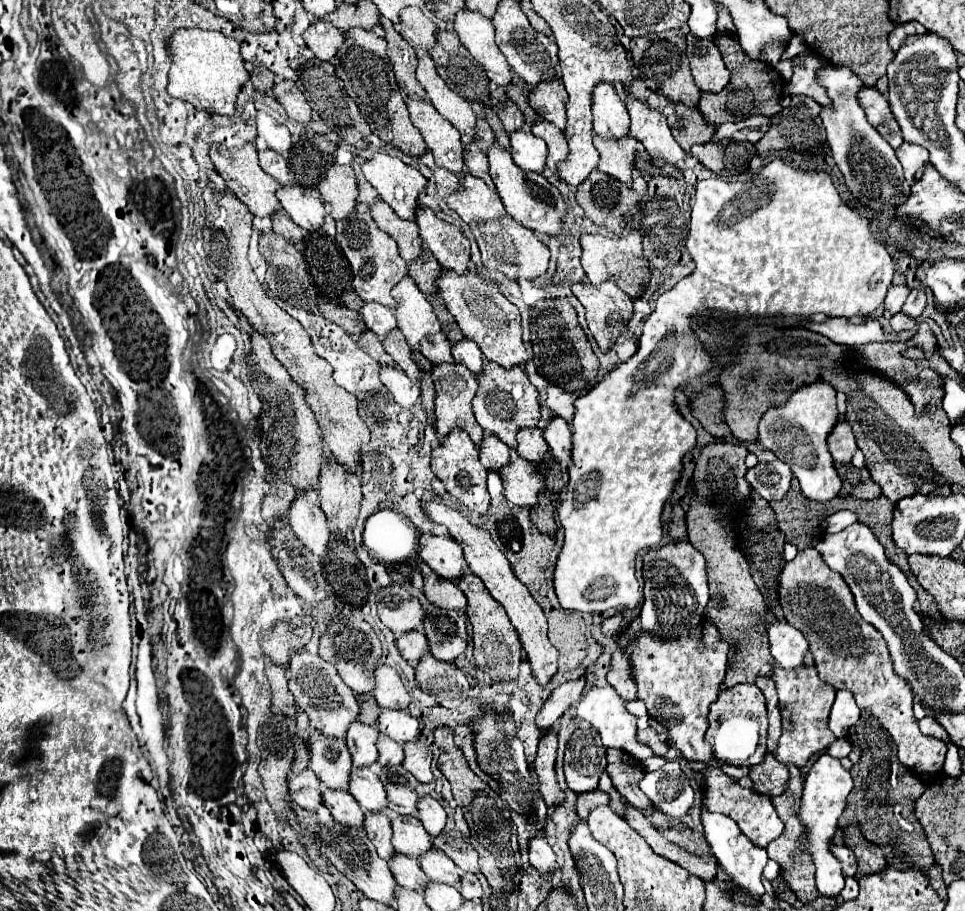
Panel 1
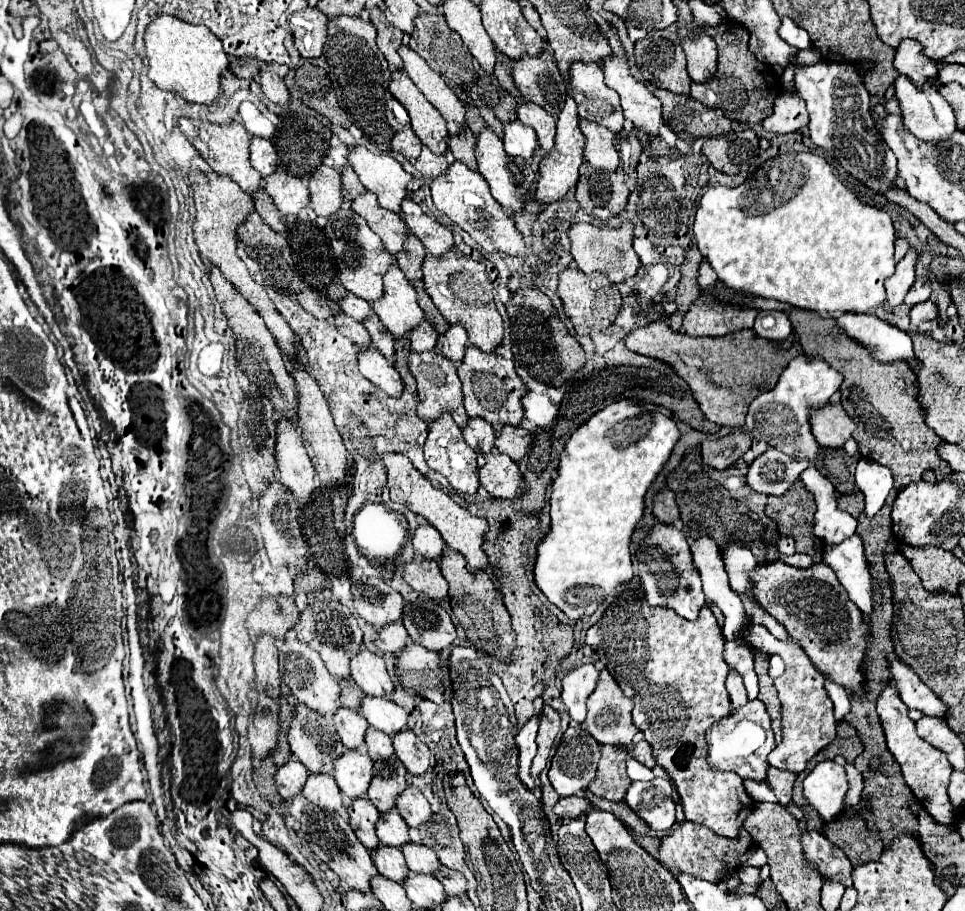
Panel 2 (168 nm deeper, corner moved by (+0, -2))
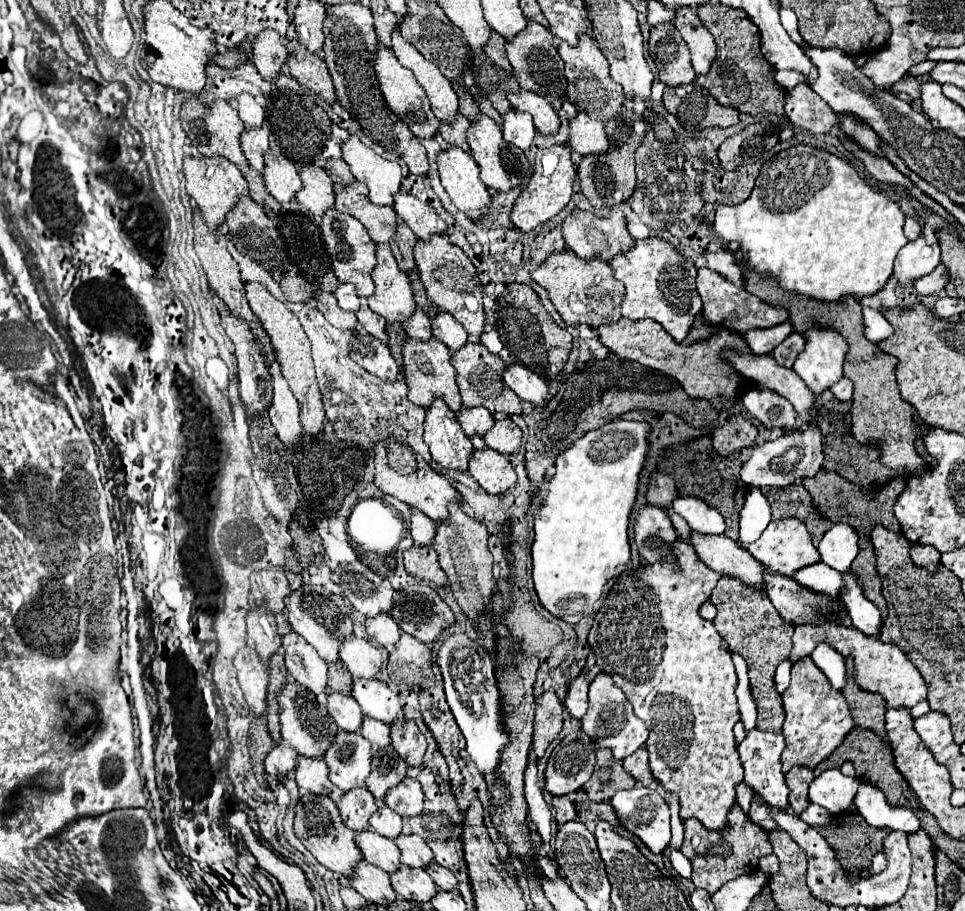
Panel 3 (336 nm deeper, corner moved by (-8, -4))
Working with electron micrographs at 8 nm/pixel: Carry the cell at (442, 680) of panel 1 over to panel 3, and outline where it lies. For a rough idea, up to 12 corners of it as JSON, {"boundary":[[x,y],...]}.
{"boundary":[[403,634],[387,670],[403,684],[435,686],[431,648]]}

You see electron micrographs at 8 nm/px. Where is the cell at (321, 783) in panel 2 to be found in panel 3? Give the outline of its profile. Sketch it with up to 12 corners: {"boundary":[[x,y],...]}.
{"boundary":[[299,756],[301,790],[331,796],[335,788],[323,758]]}

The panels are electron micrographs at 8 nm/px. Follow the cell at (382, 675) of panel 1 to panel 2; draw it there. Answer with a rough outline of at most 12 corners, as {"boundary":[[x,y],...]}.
{"boundary":[[379,652],[351,658],[351,680],[369,696],[393,696]]}

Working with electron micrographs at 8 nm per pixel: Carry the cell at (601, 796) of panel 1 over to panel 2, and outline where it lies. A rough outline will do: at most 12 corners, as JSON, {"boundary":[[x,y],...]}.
{"boundary":[[559,798],[553,812],[563,820],[585,814],[589,802],[585,798]]}

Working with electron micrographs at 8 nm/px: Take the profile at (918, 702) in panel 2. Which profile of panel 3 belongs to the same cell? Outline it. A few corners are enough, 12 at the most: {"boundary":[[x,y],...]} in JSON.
{"boundary":[[797,626],[791,662],[819,642],[855,658],[857,684],[887,708],[929,686],[895,644],[853,626]]}

